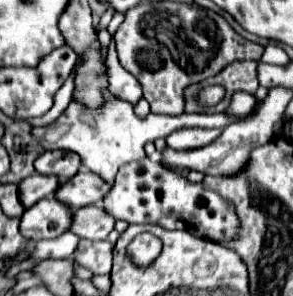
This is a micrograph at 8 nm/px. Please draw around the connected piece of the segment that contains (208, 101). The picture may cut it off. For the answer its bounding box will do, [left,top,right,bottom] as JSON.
[199,87,223,105]

